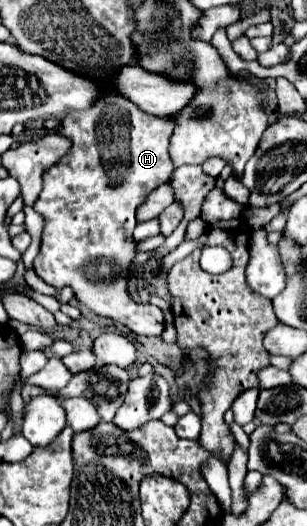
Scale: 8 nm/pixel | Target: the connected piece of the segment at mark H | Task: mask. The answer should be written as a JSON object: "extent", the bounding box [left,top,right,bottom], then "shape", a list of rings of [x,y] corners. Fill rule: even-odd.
{"extent":[34,95,174,335],"shape":[[[106,95],[88,111],[68,113],[58,135],[68,137],[72,141],[72,147],[56,165],[44,171],[44,185],[38,201],[34,203],[34,209],[44,217],[42,245],[38,257],[34,259],[36,275],[56,289],[70,287],[76,301],[86,305],[92,313],[114,319],[138,335],[162,335],[162,311],[154,305],[134,303],[126,293],[126,285],[98,285],[98,281],[112,283],[116,279],[128,279],[130,271],[134,269],[134,257],[138,253],[136,241],[132,237],[138,223],[136,209],[156,187],[166,183],[172,175],[172,163],[168,161],[168,141],[172,129],[174,125],[170,119],[148,115],[120,95]],[[104,117],[122,117],[118,119],[118,123],[122,125],[102,125]]]}

